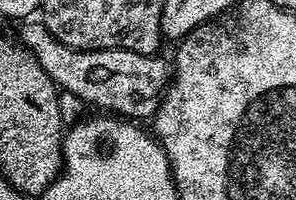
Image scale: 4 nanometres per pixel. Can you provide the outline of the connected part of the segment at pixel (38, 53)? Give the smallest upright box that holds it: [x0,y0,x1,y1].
[20,19,172,119]

